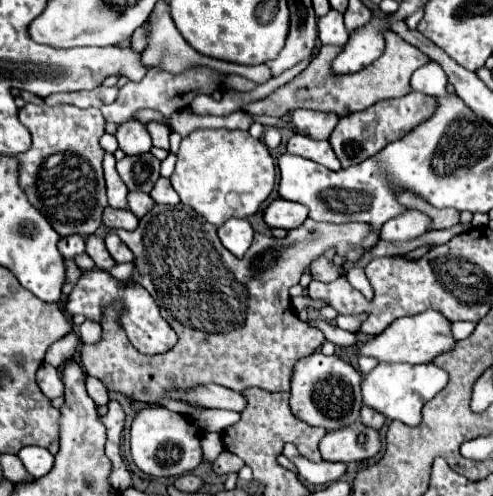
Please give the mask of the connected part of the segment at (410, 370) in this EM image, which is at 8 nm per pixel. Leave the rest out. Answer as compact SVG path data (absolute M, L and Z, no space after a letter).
M379 363L361 381L363 405L385 415L391 421L403 421L407 425L419 425L421 407L447 385L447 373L433 363L405 365L405 363Z

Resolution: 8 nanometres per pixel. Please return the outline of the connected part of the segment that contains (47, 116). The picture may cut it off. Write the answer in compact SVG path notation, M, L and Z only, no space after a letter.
M25 103L19 109L19 119L25 121L25 127L33 135L33 145L29 151L17 155L19 163L19 185L25 191L29 203L51 223L51 227L61 235L81 235L89 237L101 227L101 215L107 207L105 179L103 179L103 147L99 145L101 135L105 133L105 119L99 109L79 109L75 105L33 105Z

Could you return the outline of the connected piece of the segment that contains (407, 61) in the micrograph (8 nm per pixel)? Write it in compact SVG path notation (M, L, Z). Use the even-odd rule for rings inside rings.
M393 31L385 33L385 41L387 45L383 55L355 75L333 75L329 63L341 47L321 47L317 57L309 63L309 67L303 73L299 73L295 79L291 79L289 83L267 95L265 99L251 103L245 111L257 115L263 113L271 117L281 117L295 109L315 109L315 111L335 111L339 117L343 117L351 111L363 111L381 99L407 95L411 91L409 79L413 71L425 65L429 59L417 47L411 47L411 43L399 39L399 35L395 35Z

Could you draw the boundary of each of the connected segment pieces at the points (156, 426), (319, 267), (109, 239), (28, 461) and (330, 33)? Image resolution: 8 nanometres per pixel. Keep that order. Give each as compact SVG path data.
M143 407L131 425L131 457L135 465L155 477L177 477L193 471L201 463L201 445L195 425L181 413L165 407Z
M319 257L311 263L311 277L315 281L335 281L337 277L343 275L343 267L333 265L333 261L327 261L325 257Z
M111 231L111 233L105 237L105 245L107 245L107 251L111 253L111 257L113 257L117 263L131 263L131 261L133 261L131 249L125 247L125 243L117 237L115 231Z
M23 447L19 459L33 477L43 477L51 471L55 457L45 447Z
M331 9L317 21L317 29L323 45L345 45L349 39L349 33L343 25L343 15L335 9Z

